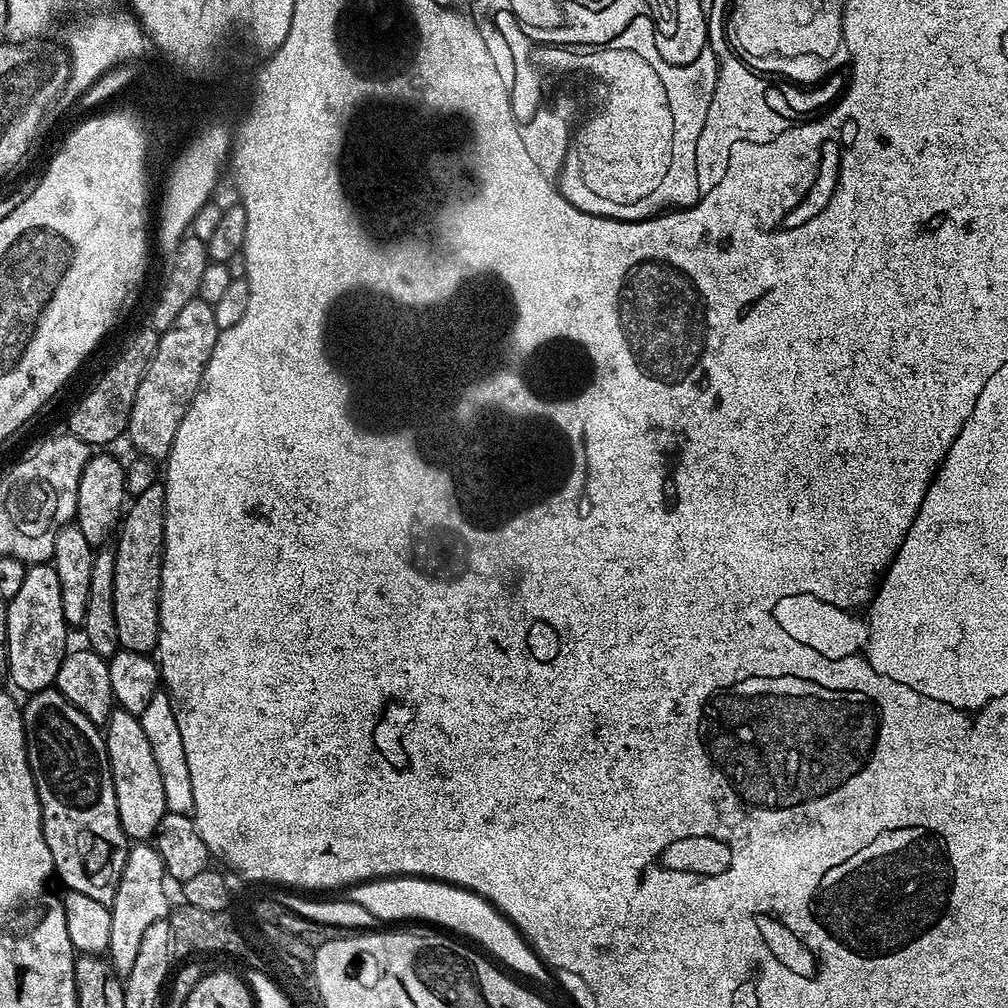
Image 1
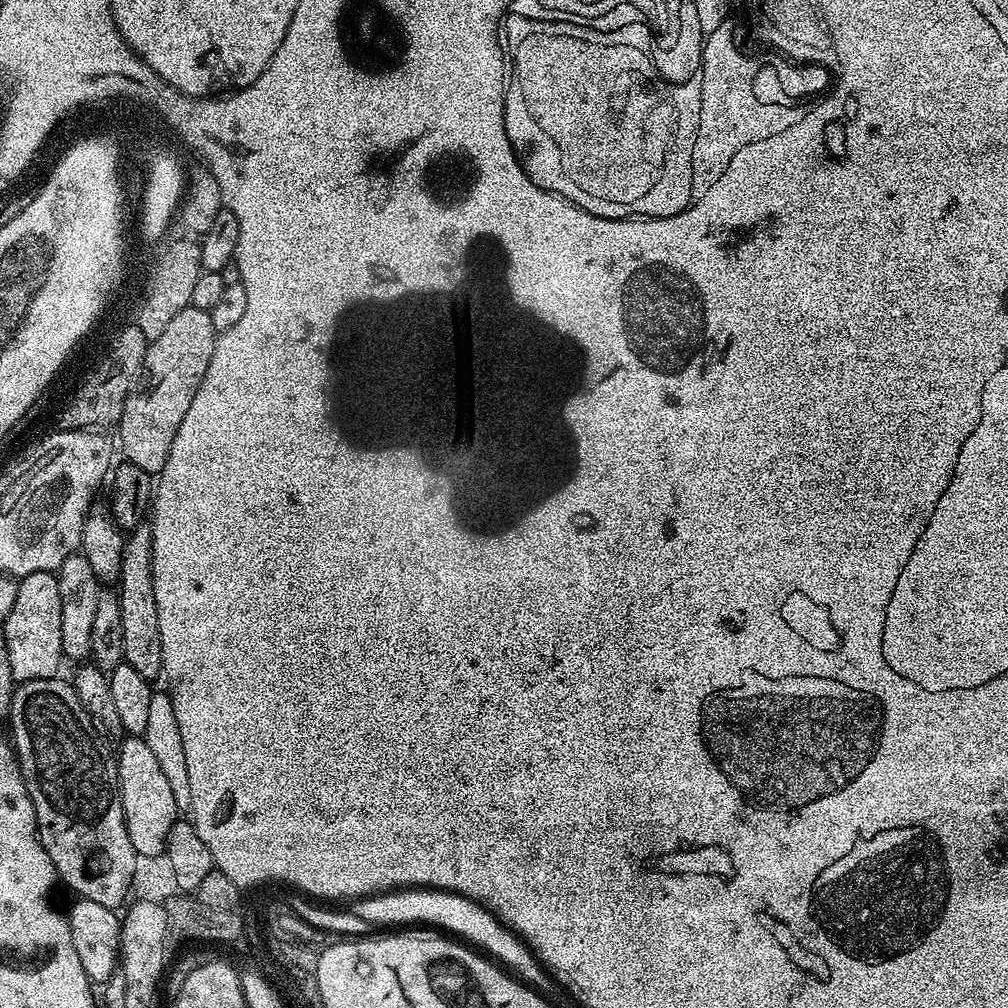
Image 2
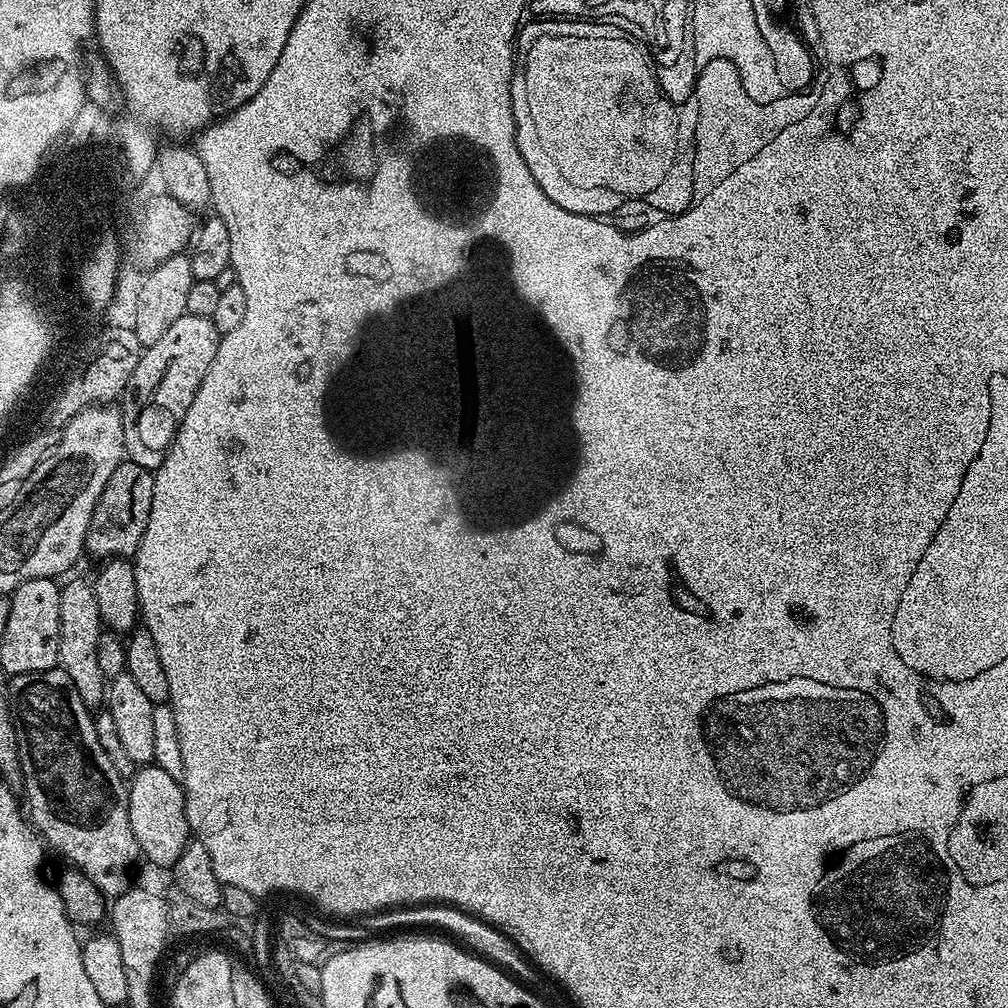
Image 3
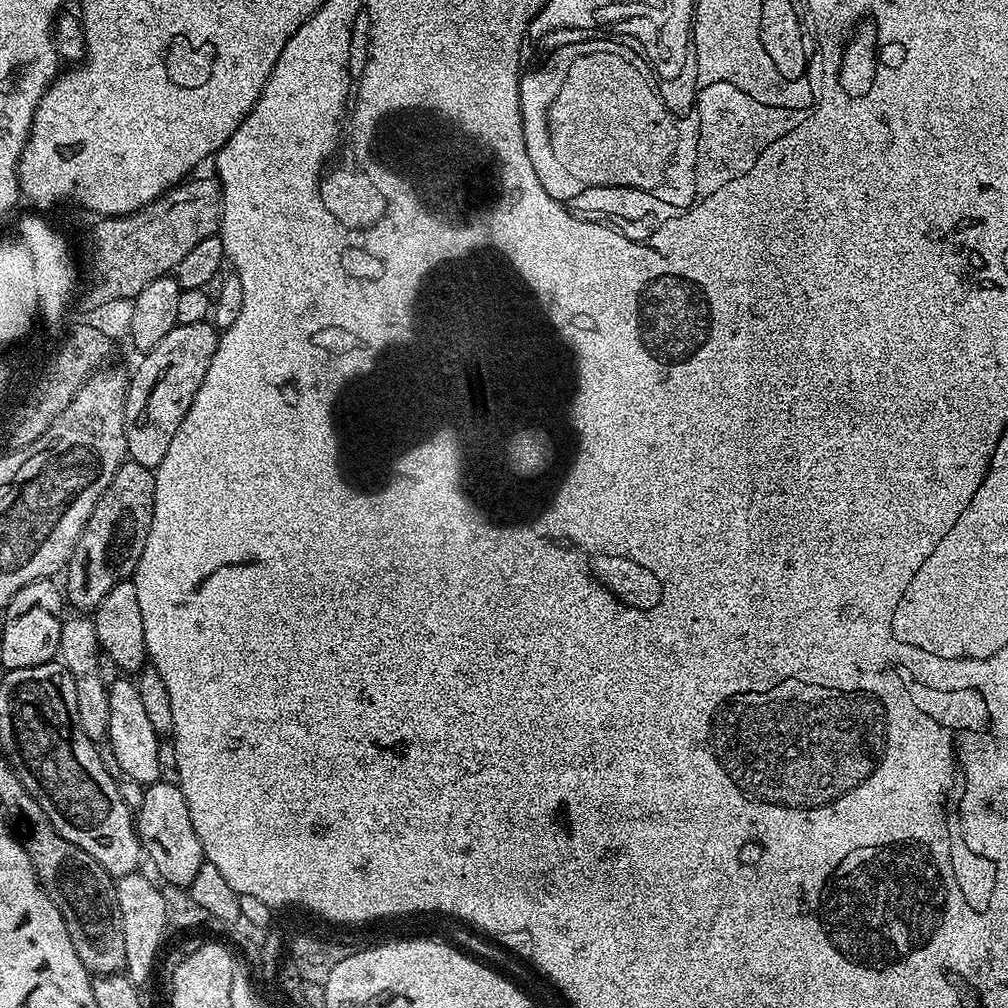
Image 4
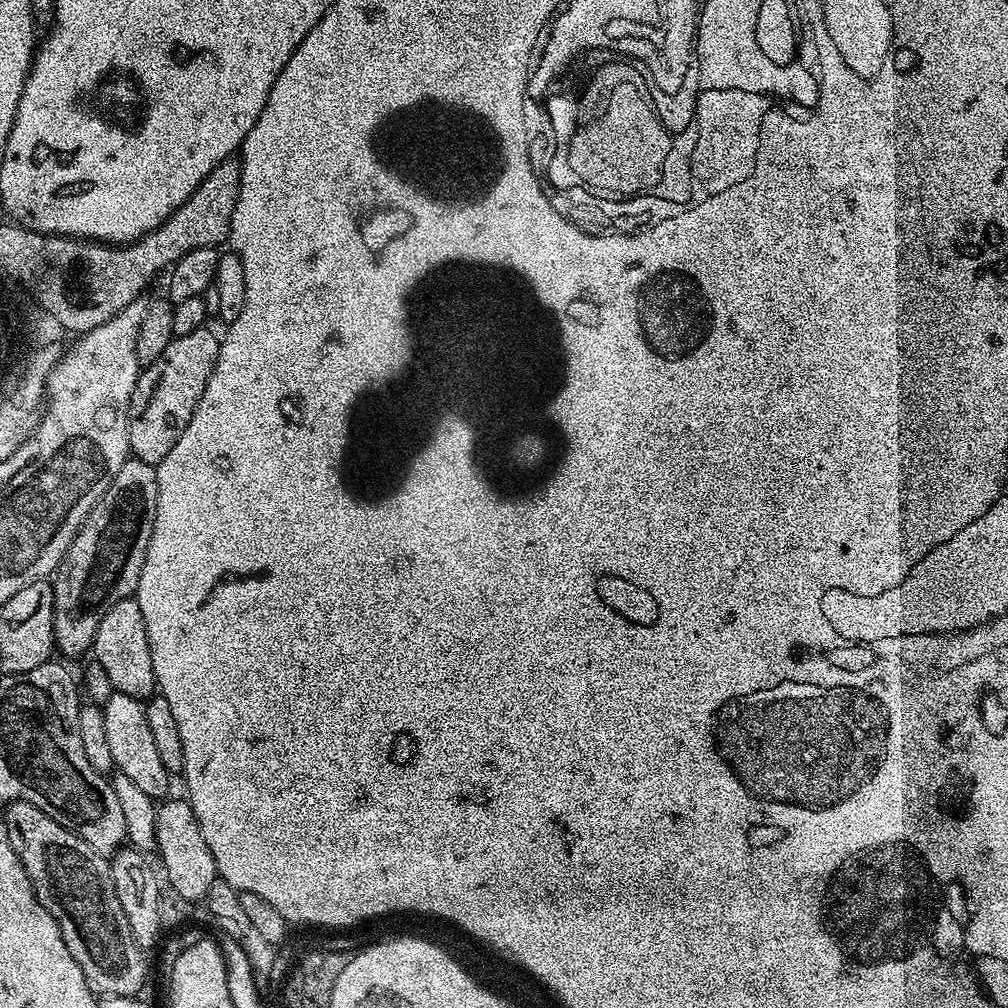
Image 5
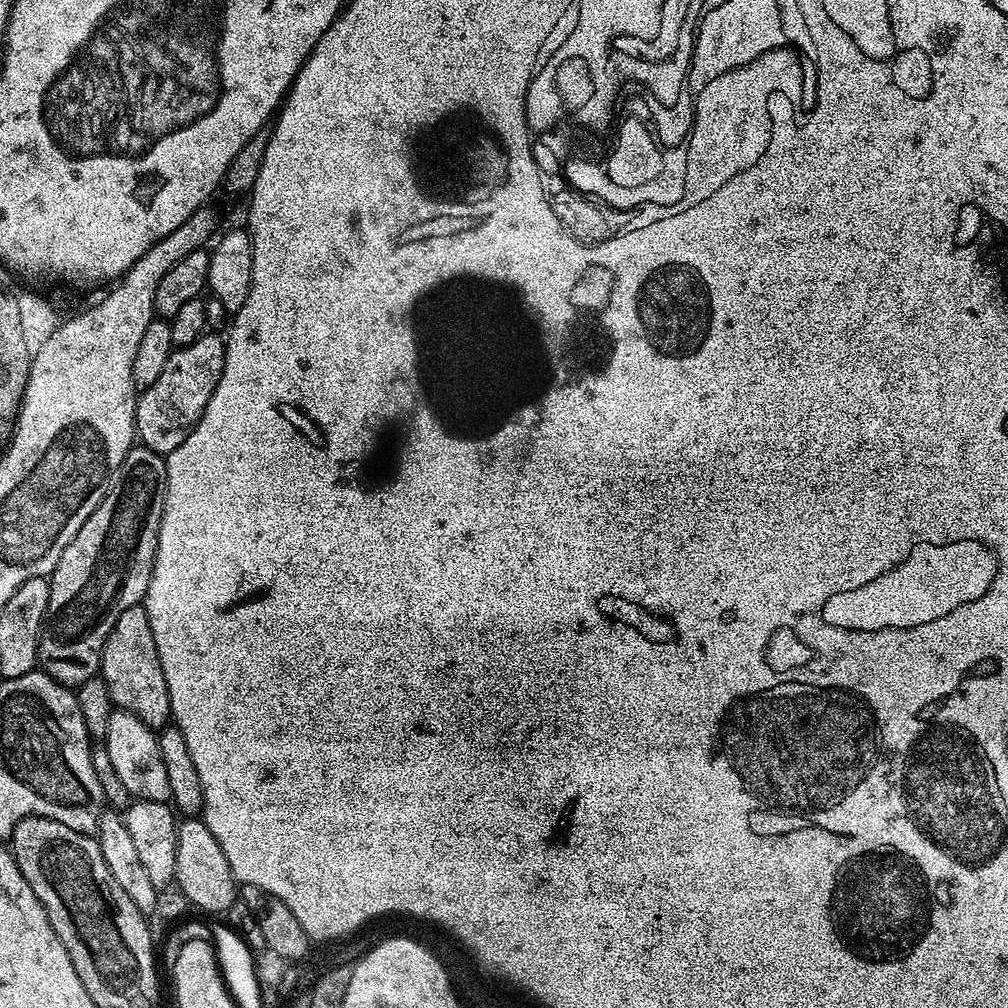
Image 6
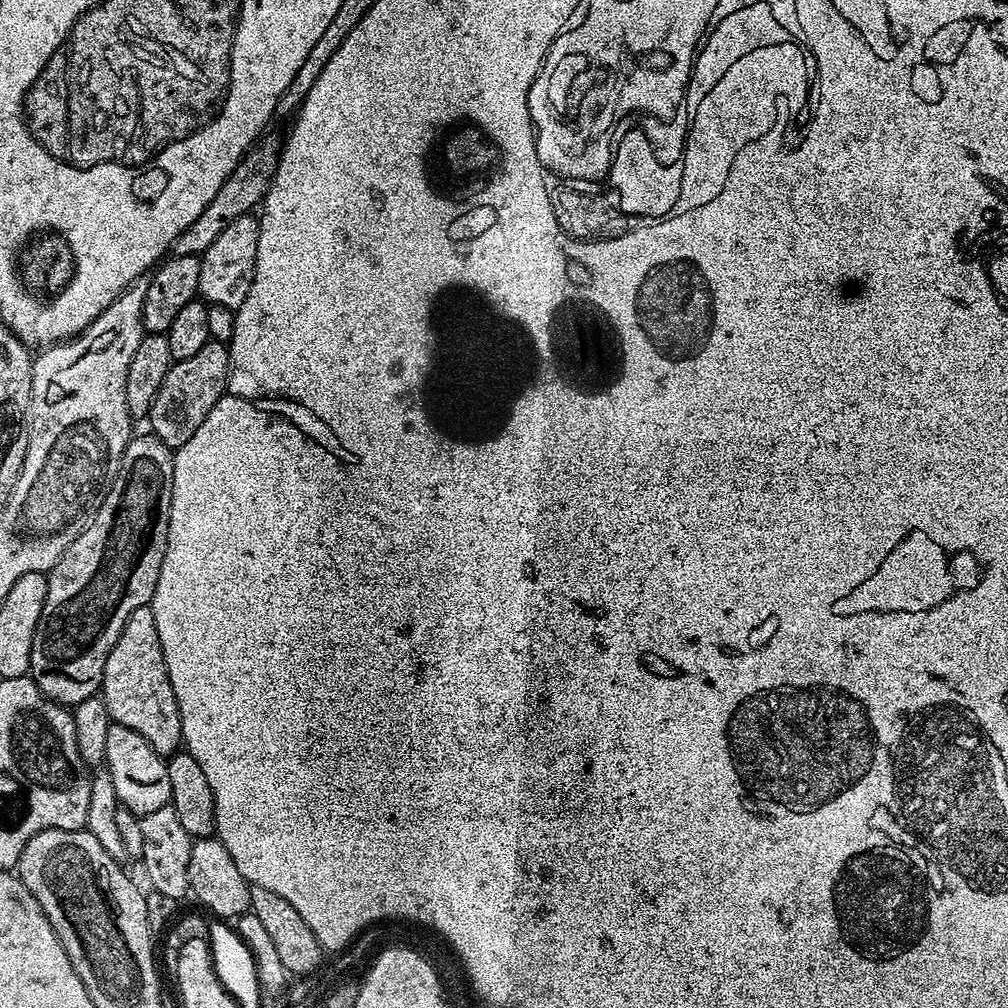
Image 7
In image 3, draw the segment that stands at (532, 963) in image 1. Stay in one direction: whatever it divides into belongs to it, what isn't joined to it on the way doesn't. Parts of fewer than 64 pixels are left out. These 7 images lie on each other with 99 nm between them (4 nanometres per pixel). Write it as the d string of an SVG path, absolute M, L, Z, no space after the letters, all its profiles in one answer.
M417 905L368 913L368 915L361 917L360 924L368 932L373 932L373 930L388 930L398 926L426 926L428 924L438 926L456 936L461 935L467 942L465 942L465 945L475 955L498 965L501 969L508 971L513 977L528 984L531 984L530 982L534 981L536 976L538 977L537 969L523 956L523 953L508 936L502 935L491 924L487 924L449 905Z

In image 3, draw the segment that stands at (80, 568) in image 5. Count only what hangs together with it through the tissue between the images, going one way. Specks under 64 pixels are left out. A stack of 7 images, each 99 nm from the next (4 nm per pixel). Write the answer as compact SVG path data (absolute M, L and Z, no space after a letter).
M125 459L110 474L110 482L102 490L90 518L88 533L84 539L89 553L103 558L135 557L138 546L146 534L150 522L150 506L154 502L155 475L149 469L138 466L133 460Z

